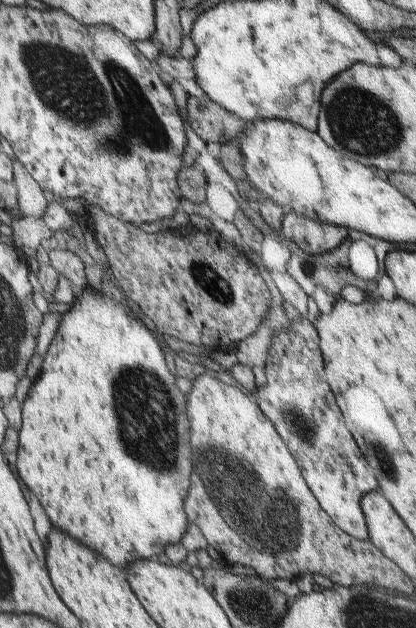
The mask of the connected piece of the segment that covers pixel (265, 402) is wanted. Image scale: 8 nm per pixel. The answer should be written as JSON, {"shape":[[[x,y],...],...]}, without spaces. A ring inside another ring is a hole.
{"shape":[[[305,317],[289,320],[284,331],[270,338],[264,364],[266,383],[255,387],[250,398],[274,426],[299,467],[307,488],[333,524],[354,539],[367,541],[360,500],[364,494],[375,491],[377,482],[345,428],[328,382],[325,382],[319,334],[312,323]]]}

